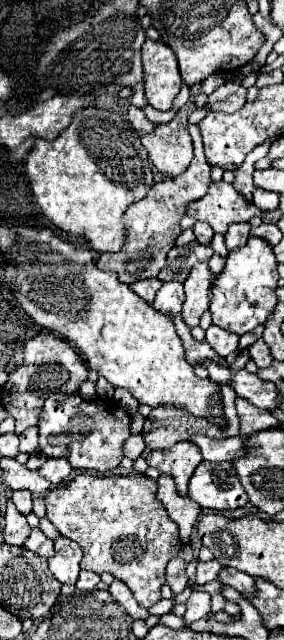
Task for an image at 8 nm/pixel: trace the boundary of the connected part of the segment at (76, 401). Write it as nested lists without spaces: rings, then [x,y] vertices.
[[[49,396],[39,420],[39,452],[47,458],[67,458],[77,470],[107,472],[121,464],[123,444],[131,436],[129,414],[113,400],[95,398],[83,400],[81,396]]]

